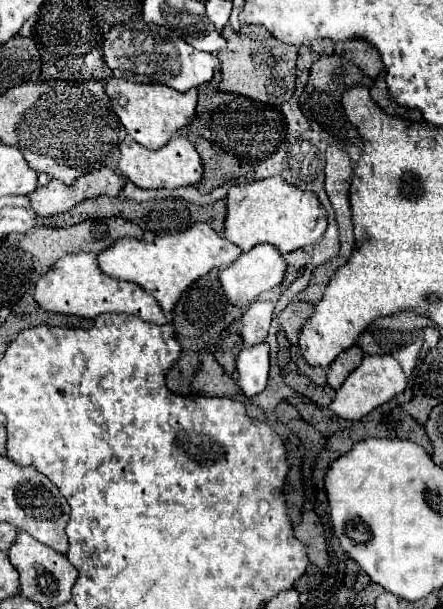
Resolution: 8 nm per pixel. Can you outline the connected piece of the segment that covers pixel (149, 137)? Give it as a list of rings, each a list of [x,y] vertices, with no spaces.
[[[108,79],[104,85],[106,95],[112,99],[114,113],[126,131],[144,145],[146,149],[160,149],[166,141],[184,125],[188,125],[196,115],[196,89],[180,93],[162,83],[130,83],[126,79]]]

